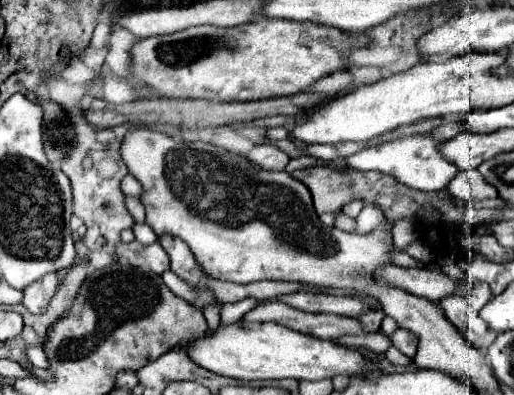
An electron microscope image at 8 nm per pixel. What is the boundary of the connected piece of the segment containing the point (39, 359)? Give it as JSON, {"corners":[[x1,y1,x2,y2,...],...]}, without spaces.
{"corners":[[31,347,27,349,27,357,29,361,35,365,35,367,49,367,49,361,47,361,47,355,41,347]]}

